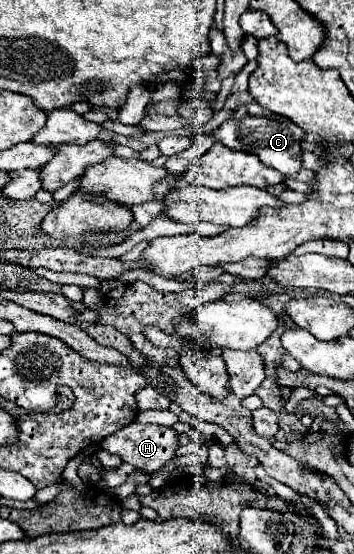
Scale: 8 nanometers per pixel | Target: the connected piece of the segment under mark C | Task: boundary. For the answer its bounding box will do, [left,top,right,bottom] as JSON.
[213,103,305,177]

